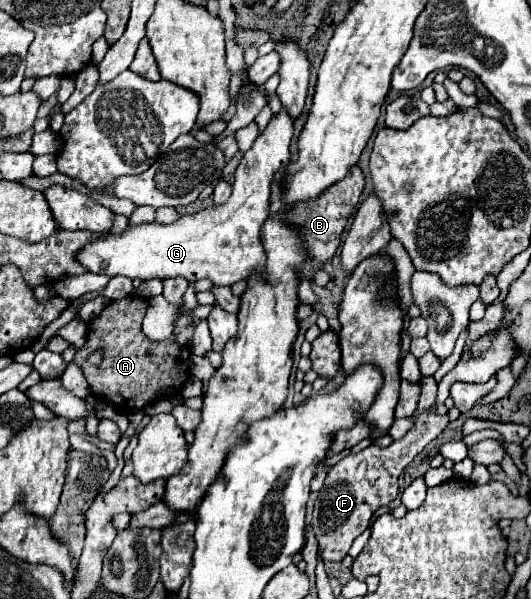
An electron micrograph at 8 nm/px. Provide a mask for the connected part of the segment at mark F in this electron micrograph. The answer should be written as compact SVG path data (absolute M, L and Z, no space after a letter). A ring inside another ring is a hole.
M429 407L415 417L413 427L401 441L393 441L385 449L371 445L359 453L351 453L327 473L313 511L313 531L325 561L341 561L355 537L359 537L369 527L371 519L397 499L397 481L403 469L427 447L427 443L431 443L447 427L447 423L449 415L439 415L437 409Z

